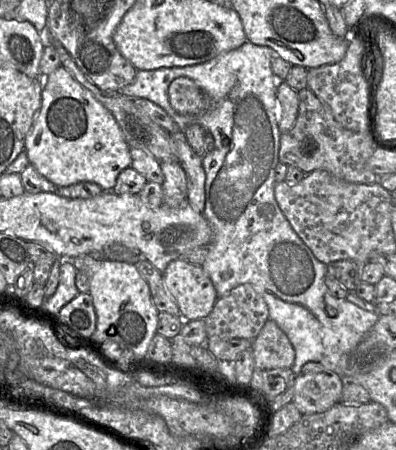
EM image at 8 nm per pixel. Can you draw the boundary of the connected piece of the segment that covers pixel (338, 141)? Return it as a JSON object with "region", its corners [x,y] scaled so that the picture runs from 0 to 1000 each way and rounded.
{"region":[[[778,193],[753,202],[755,238],[740,282],[710,298],[705,360],[742,369],[780,387],[823,378],[881,407],[942,409],[955,391],[932,373],[932,353],[949,327],[927,296],[869,284],[843,262],[833,240]]]}

